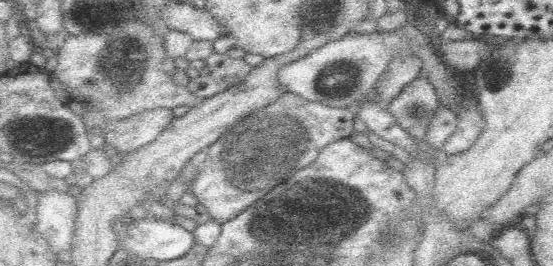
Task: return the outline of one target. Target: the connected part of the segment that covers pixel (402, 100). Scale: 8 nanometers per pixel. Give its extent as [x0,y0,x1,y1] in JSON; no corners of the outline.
[387,74,441,144]

